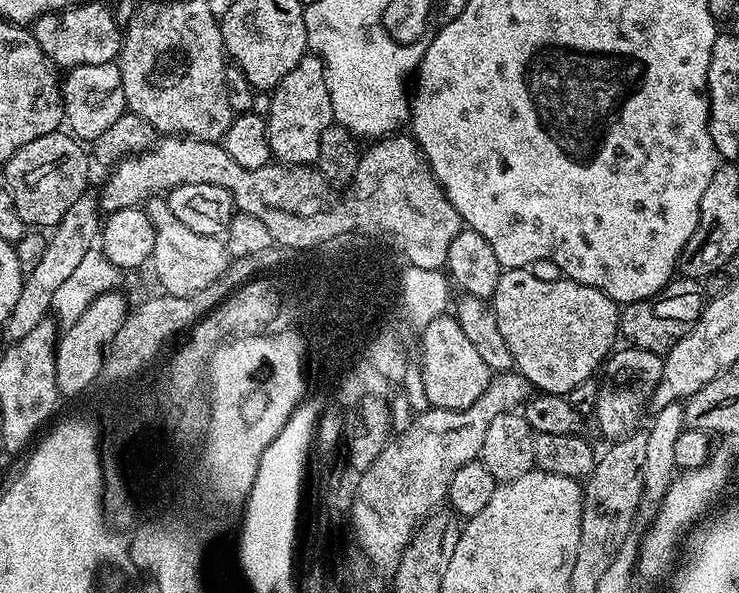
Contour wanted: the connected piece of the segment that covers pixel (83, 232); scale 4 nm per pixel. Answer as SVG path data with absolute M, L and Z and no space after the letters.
M85 194L62 214L62 222L58 222L54 231L47 237L48 245L42 254L42 262L27 272L22 286L22 294L18 294L18 302L14 302L14 310L10 310L10 318L3 325L2 332L8 335L9 341L21 340L38 326L38 322L49 319L52 312L52 299L58 286L62 286L69 274L82 263L82 257L93 251L102 231L102 209L95 195Z

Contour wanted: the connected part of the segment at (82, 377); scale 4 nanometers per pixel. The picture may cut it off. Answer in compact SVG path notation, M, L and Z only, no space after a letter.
M120 290L103 292L101 296L94 298L94 302L90 302L78 322L67 325L59 337L56 349L56 381L61 397L78 396L80 390L86 390L96 382L106 349L118 330L122 329L129 311L130 302L128 304Z

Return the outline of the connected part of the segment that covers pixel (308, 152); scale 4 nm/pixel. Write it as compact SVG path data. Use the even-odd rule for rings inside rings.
M306 54L282 78L277 88L271 89L273 102L266 117L268 121L268 141L273 157L281 164L312 166L319 161L320 143L324 132L333 127L330 90L326 90L324 63L315 54Z

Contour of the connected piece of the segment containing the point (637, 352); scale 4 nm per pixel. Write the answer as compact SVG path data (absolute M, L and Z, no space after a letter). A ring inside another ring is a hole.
M624 346L613 351L602 365L599 373L599 392L594 411L594 419L600 423L600 432L609 436L609 441L617 441L631 435L641 427L640 415L649 407L655 388L662 376L661 353Z

